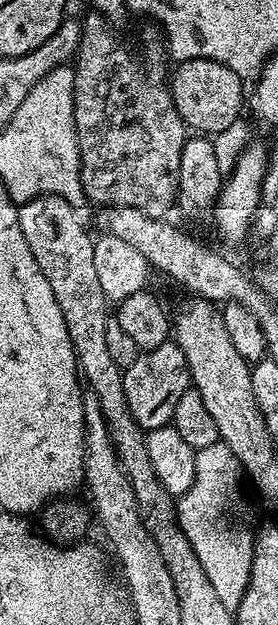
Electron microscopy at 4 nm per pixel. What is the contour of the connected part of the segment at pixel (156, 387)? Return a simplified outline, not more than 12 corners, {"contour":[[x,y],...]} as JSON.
{"contour":[[173,340],[123,370],[129,410],[144,431],[168,425],[192,389]]}

